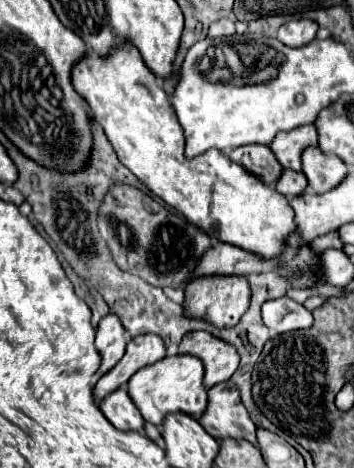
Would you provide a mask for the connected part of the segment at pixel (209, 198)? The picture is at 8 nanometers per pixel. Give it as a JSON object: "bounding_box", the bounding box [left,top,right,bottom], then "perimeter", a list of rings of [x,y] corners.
{"bounding_box":[73,44,321,288],"perimeter":[[[125,44],[123,48],[115,48],[109,58],[99,58],[95,54],[85,56],[81,62],[73,68],[73,86],[75,90],[87,100],[95,120],[103,126],[109,142],[113,144],[119,160],[163,202],[167,202],[171,208],[181,212],[191,224],[201,228],[205,234],[217,238],[219,242],[227,242],[231,246],[243,248],[251,254],[257,254],[259,258],[277,260],[279,270],[283,272],[281,278],[287,280],[293,288],[313,288],[321,286],[321,252],[313,250],[309,244],[301,244],[299,252],[291,260],[281,260],[289,236],[297,230],[297,224],[293,222],[293,212],[289,206],[287,196],[279,194],[271,184],[263,184],[255,174],[249,174],[243,166],[231,162],[221,150],[207,150],[191,160],[185,158],[185,138],[183,128],[175,116],[175,110],[165,94],[165,90],[157,84],[155,74],[143,64],[143,58],[139,56],[139,50],[131,44]]]}

